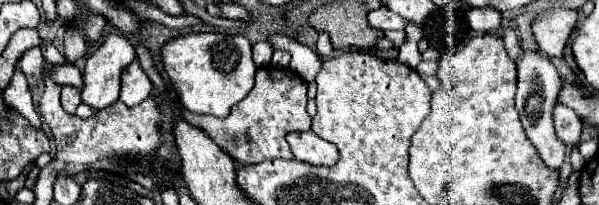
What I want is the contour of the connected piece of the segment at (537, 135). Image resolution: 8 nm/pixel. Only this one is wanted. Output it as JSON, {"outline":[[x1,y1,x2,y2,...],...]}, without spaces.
{"outline":[[522,49,522,61,516,61,516,71,518,71,518,91,516,91,516,109,520,113,520,121,524,125,524,131,528,139,534,143,538,149,540,157,544,159,546,165,552,169,558,169,564,161,566,147,556,139,554,133,554,105,556,105,556,95,560,91,560,75,552,61,548,57,542,57,534,49]]}

